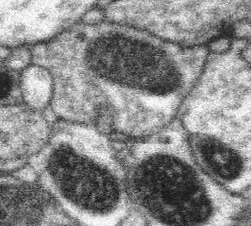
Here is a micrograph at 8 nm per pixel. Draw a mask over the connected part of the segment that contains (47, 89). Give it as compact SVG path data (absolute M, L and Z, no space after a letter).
M29 65L27 69L21 71L21 91L23 91L23 103L31 111L43 111L45 107L51 107L53 99L53 85L55 79L49 75L47 69Z

